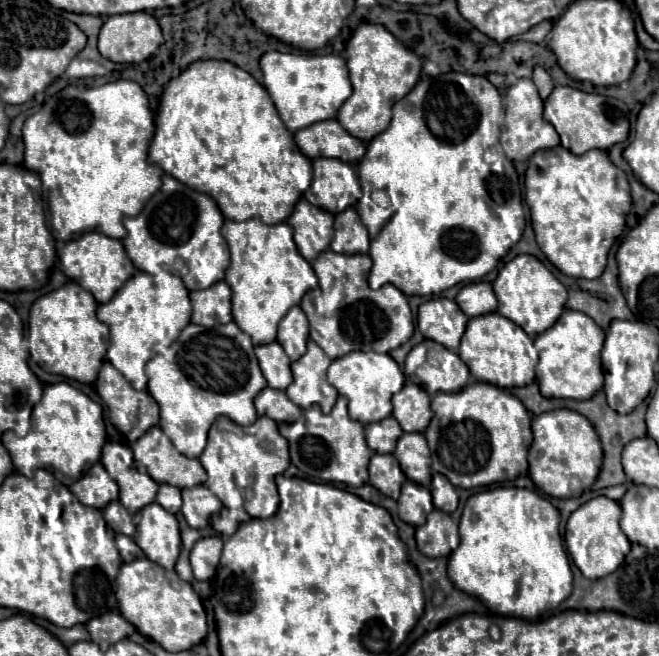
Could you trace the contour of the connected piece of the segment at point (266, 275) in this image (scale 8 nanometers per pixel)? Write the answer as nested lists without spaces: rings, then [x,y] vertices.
[[[258,219],[242,223],[224,221],[222,235],[230,249],[230,267],[226,283],[232,289],[232,315],[236,325],[252,337],[254,345],[264,345],[276,339],[278,321],[286,309],[300,303],[302,295],[318,287],[318,279],[310,263],[298,253],[288,223],[266,225]]]

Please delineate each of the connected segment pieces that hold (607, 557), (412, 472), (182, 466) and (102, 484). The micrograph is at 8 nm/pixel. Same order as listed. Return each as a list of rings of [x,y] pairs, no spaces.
[[[594,497],[580,505],[566,523],[566,549],[576,563],[576,567],[582,571],[588,579],[600,579],[618,569],[618,565],[624,561],[624,557],[630,553],[630,541],[620,529],[620,505],[608,497]]]
[[[404,433],[398,439],[394,457],[402,465],[404,475],[424,487],[432,483],[431,451],[422,433]]]
[[[160,427],[146,431],[132,443],[132,451],[136,465],[142,465],[156,483],[168,483],[180,489],[206,483],[206,471],[200,461],[178,453]]]
[[[94,463],[78,481],[70,485],[70,491],[84,503],[96,509],[104,509],[110,501],[118,499],[118,485],[108,475],[102,463]]]

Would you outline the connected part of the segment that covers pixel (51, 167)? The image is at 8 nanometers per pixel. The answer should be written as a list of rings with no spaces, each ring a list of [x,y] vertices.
[[[124,79],[100,87],[68,85],[50,97],[38,113],[28,117],[22,131],[26,145],[24,167],[36,171],[42,185],[52,193],[52,197],[48,195],[52,229],[62,235],[100,229],[100,233],[108,237],[124,239],[124,219],[136,217],[142,211],[142,205],[158,191],[158,185],[162,185],[162,169],[148,165],[148,143],[152,135],[154,117],[148,99],[138,83]]]

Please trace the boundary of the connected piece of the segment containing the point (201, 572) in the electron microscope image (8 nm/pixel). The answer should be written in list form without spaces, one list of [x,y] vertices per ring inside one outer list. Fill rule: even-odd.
[[[204,537],[196,541],[196,545],[190,551],[190,563],[194,577],[200,581],[210,579],[216,573],[218,561],[222,551],[222,539],[220,537]]]

